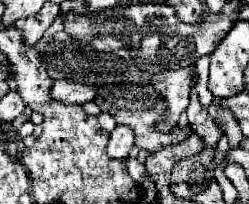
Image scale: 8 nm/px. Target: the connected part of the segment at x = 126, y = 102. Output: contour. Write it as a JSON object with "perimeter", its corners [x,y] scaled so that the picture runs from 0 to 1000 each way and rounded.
{"perimeter":[[[498,407],[494,422],[458,412],[430,417],[430,431],[398,426],[378,500],[414,544],[450,559],[474,608],[522,618],[538,637],[538,657],[546,657],[546,716],[570,725],[570,735],[594,735],[594,745],[635,745],[659,716],[683,716],[683,706],[747,686],[771,657],[771,637],[755,618],[739,637],[723,637],[723,618],[699,618],[699,637],[683,637],[683,647],[618,637],[618,598],[635,598],[635,578],[651,578],[651,539],[667,529],[667,500],[651,500],[651,471],[602,412],[562,422],[562,412]]]}

